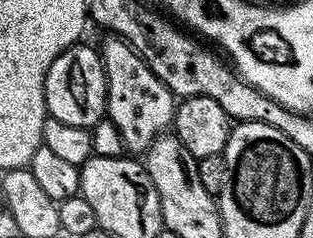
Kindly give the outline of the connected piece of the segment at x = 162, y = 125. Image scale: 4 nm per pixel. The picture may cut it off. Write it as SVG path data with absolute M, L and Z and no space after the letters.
M112 34L105 38L100 43L100 54L106 74L106 115L120 129L127 152L145 153L158 135L171 130L176 97L124 40Z

